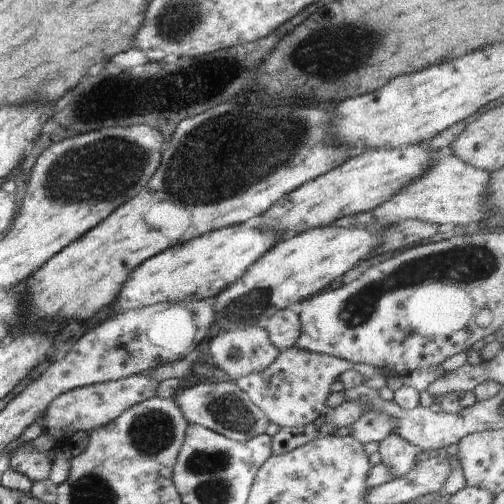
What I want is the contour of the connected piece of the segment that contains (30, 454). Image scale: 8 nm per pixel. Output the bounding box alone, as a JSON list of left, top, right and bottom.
[9,444,52,483]

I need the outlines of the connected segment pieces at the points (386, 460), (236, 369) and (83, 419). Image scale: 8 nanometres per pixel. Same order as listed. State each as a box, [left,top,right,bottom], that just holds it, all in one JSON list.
[[378,433,420,479],[208,326,280,381],[37,374,158,444]]

